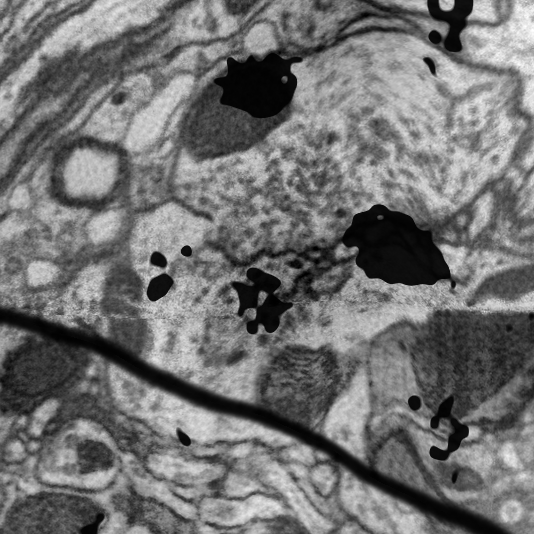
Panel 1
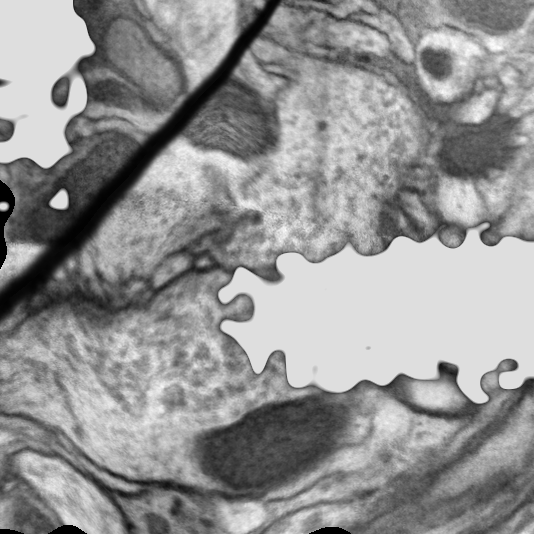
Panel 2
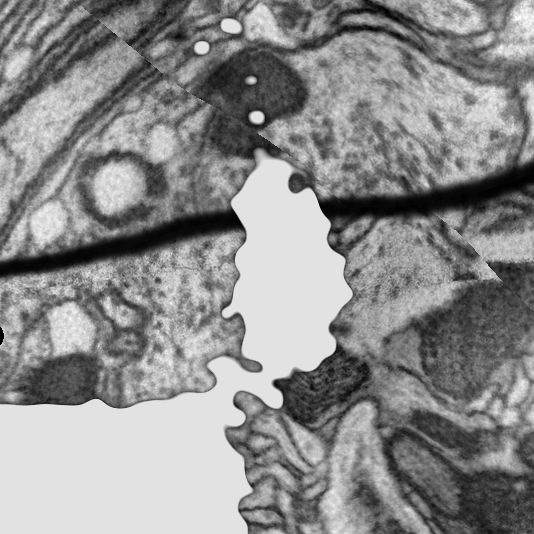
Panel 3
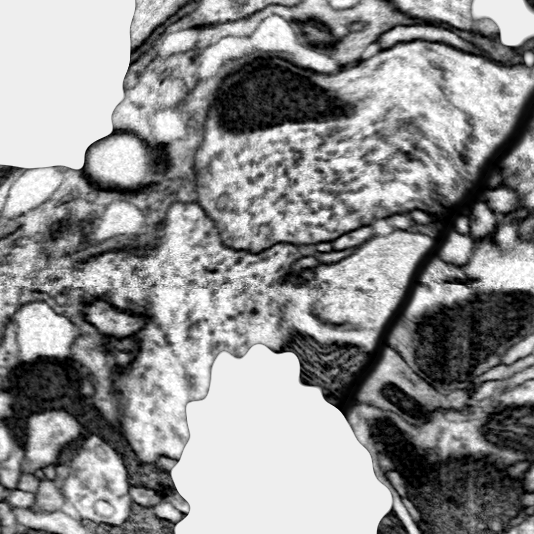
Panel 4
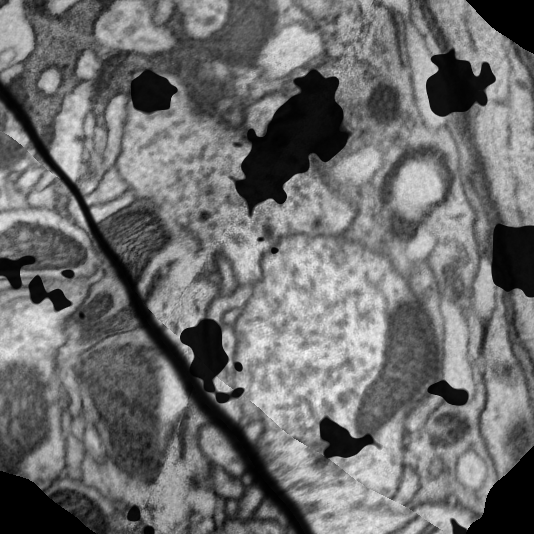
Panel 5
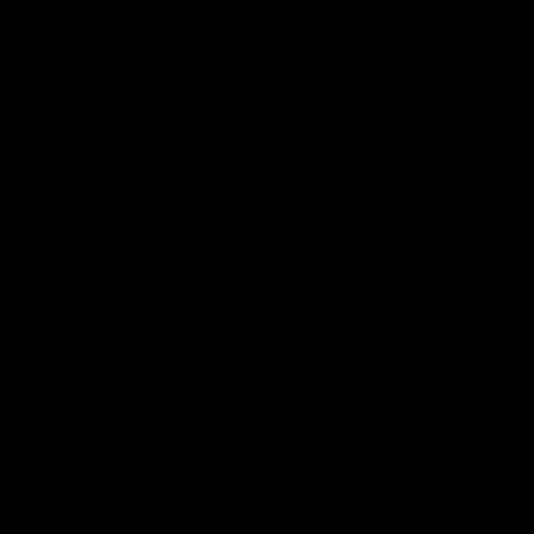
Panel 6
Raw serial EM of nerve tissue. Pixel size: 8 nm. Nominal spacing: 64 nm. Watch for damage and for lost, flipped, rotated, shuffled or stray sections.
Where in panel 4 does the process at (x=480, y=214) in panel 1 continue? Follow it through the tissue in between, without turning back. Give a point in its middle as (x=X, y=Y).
(x=484, y=219)

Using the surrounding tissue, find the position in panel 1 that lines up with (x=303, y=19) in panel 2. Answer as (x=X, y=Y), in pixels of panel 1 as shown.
(x=249, y=475)

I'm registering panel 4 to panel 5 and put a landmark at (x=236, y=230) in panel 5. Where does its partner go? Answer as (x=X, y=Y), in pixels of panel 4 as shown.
(x=251, y=281)

